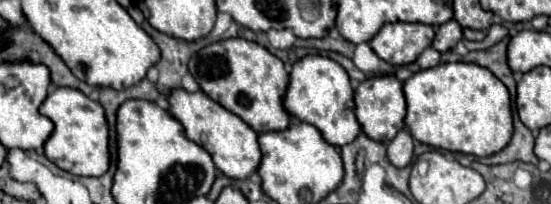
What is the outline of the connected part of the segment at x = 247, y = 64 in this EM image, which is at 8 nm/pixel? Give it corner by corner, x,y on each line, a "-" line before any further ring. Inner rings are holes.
226,39
200,49
190,59
190,73
198,81
200,89
228,111
244,119
256,133
284,131
290,127
290,113
284,107
284,95
290,83
290,75
284,63
268,49
246,39

